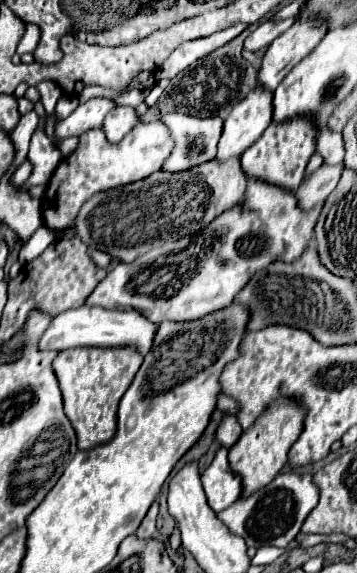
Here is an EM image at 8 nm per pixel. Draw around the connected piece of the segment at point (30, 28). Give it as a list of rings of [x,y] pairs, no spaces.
[[[28,24],[26,32],[18,44],[18,54],[26,54],[26,52],[34,52],[36,44],[40,44],[40,28],[36,28],[36,24]]]

